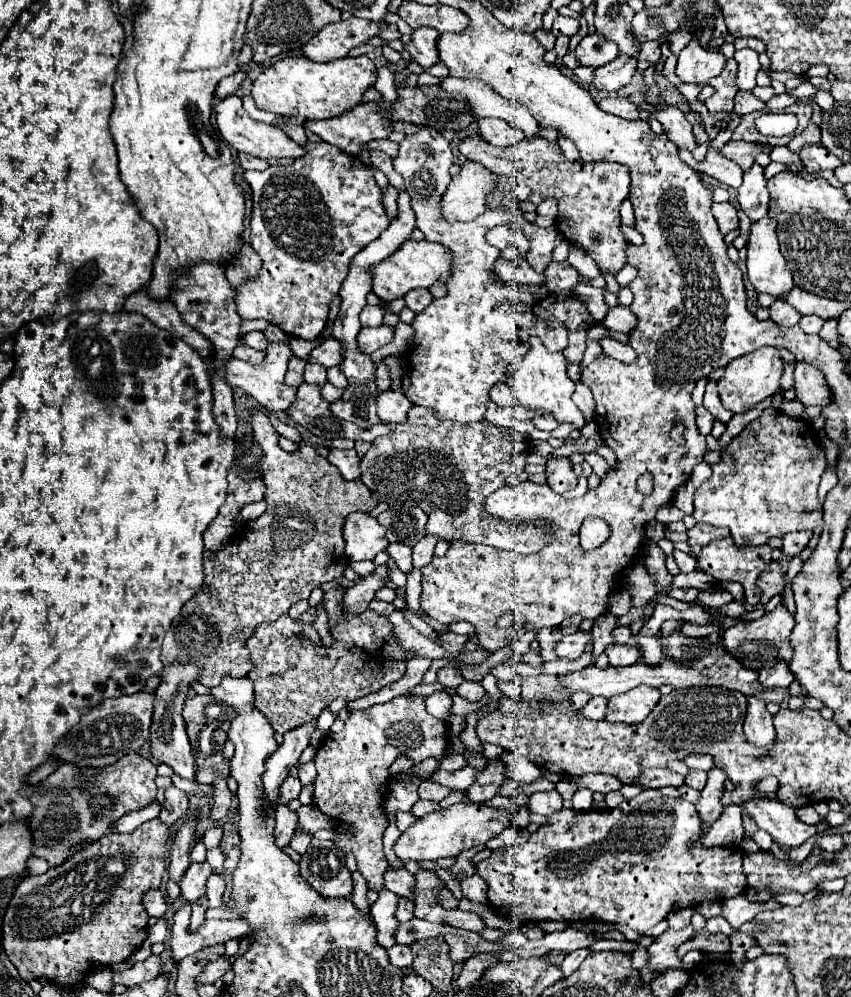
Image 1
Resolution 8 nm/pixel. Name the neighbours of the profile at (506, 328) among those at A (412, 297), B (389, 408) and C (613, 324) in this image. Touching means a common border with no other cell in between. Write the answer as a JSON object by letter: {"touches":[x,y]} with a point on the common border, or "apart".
{"A":{"touches":[425,308]},"B":{"touches":[408,399]},"C":"apart"}

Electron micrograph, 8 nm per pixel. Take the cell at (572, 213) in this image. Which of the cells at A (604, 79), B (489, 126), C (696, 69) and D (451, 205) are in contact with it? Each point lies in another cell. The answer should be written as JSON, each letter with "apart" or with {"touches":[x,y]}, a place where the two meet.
{"A":"apart","B":{"touches":[496,145]},"C":"apart","D":{"touches":[482,164]}}

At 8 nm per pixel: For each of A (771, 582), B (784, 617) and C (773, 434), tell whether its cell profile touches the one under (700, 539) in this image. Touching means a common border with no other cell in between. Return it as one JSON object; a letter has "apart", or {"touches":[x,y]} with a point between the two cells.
{"A":"apart","B":"apart","C":{"touches":[714,525]}}

